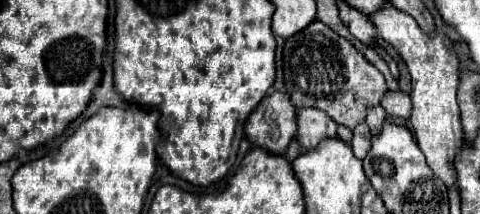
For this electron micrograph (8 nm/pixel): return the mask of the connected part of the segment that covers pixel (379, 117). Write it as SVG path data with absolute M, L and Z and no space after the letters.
M371 105L367 109L367 125L371 133L379 133L379 129L383 127L383 121L385 121L385 109L381 105Z

